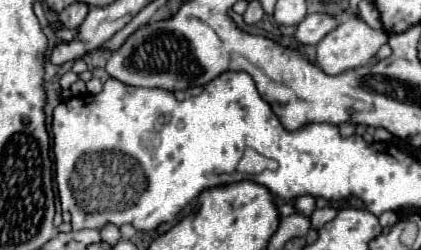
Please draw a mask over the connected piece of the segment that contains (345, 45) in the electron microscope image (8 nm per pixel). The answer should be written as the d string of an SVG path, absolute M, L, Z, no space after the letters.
M351 17L343 23L339 23L331 33L327 33L319 45L317 45L317 65L327 73L327 75L339 75L343 71L355 69L355 67L363 67L371 61L373 55L377 55L379 47L383 43L387 43L389 35L385 31L375 31L371 29L363 19Z

